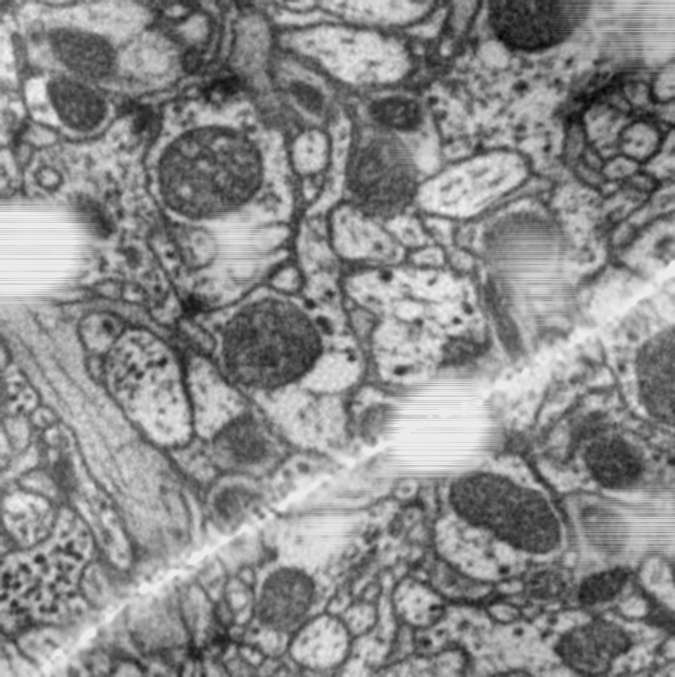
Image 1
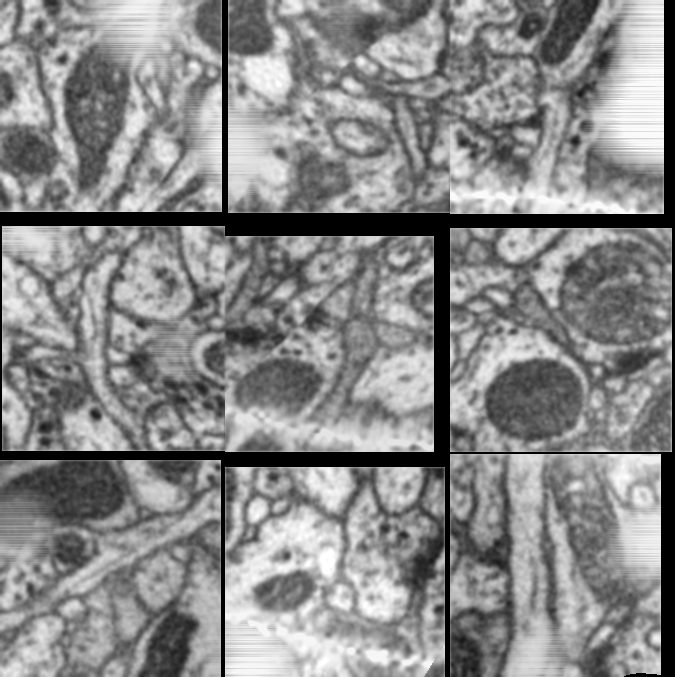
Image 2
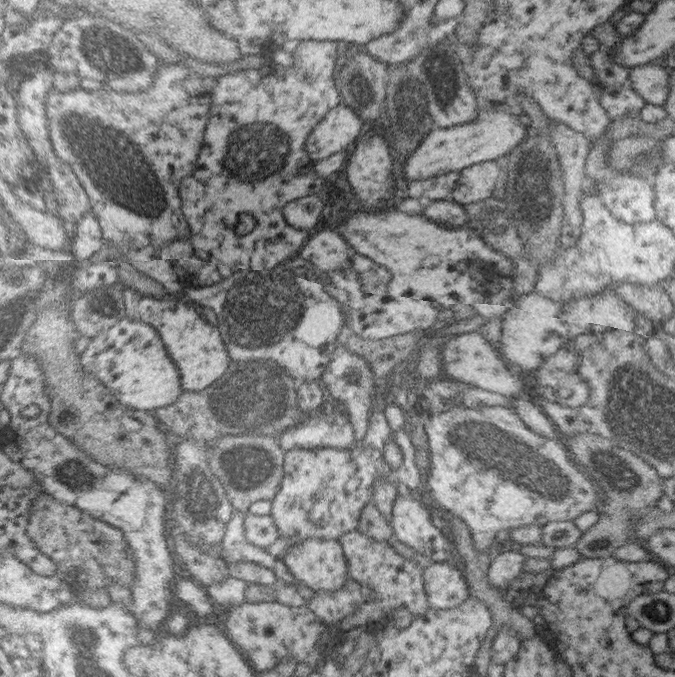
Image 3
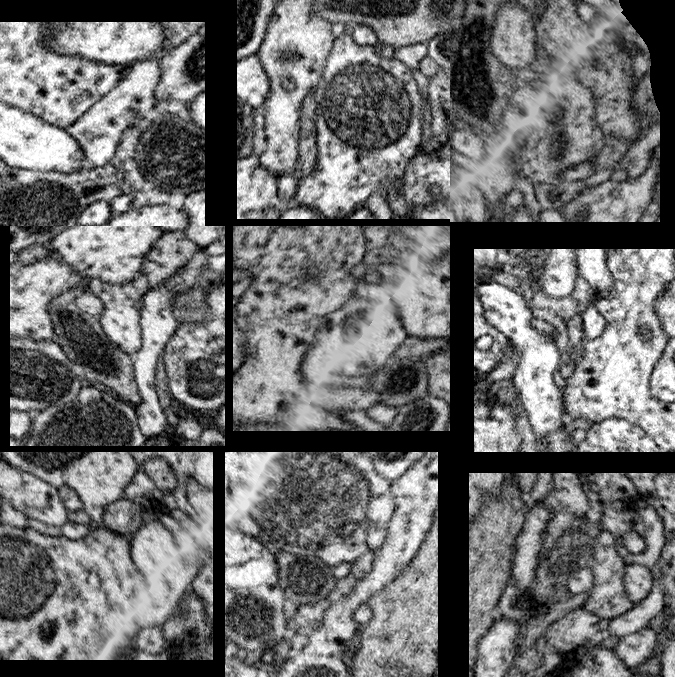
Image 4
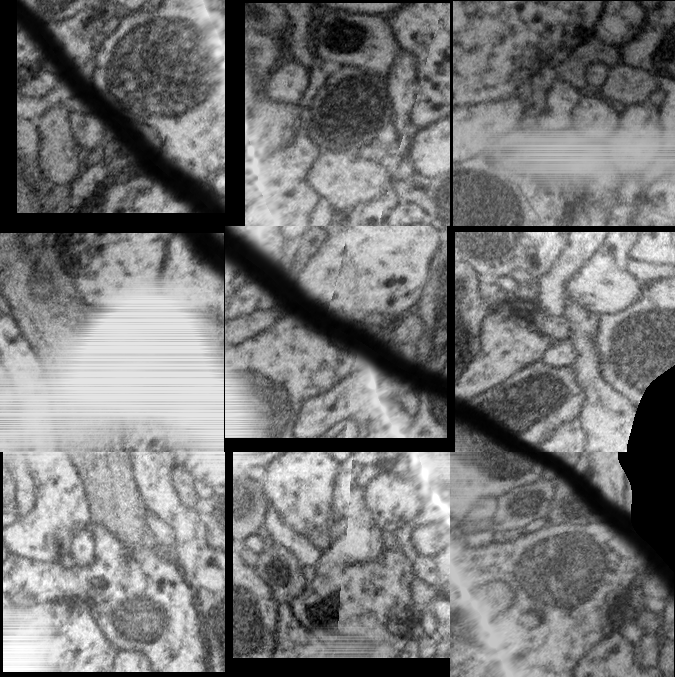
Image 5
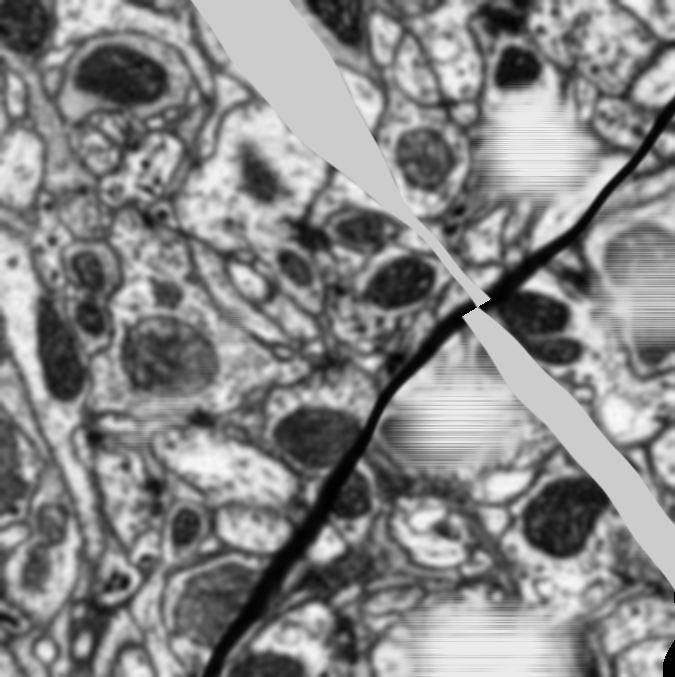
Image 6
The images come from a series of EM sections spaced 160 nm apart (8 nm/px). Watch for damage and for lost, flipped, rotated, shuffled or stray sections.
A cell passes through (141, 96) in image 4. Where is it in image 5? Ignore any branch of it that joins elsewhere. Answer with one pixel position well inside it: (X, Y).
(404, 91)

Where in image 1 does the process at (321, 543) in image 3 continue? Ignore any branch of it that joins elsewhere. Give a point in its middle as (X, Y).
(320, 642)

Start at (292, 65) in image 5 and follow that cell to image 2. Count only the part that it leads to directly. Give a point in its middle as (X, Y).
(6, 89)

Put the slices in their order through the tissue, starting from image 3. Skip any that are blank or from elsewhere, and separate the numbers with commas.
3, 1, 5, 4, 2, 6

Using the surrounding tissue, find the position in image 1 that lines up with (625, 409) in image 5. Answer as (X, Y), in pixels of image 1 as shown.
(662, 444)

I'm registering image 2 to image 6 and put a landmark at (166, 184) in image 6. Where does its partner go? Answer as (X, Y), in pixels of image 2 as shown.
(188, 133)

